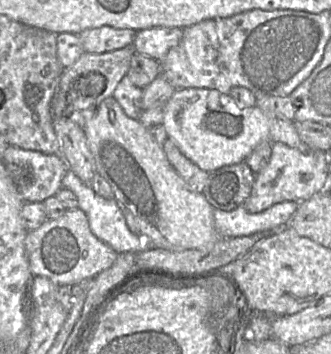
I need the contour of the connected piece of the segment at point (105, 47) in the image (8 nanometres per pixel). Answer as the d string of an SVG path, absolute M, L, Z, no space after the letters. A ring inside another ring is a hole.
M101 26L81 31L80 38L84 52L103 53L133 44L136 31L131 28Z

